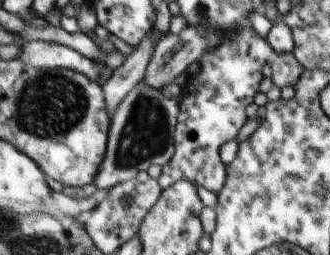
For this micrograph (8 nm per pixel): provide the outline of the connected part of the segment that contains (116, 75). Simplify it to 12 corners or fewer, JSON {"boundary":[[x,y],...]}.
{"boundary":[[153,28],[102,84],[107,112],[144,80],[157,42]]}

